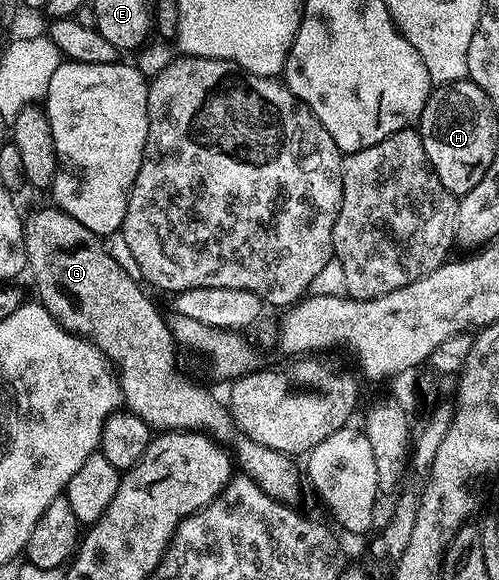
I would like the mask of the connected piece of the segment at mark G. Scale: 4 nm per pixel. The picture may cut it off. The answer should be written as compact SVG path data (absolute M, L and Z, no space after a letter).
M44 206L38 207L36 211L32 212L28 219L26 219L23 223L25 226L25 253L27 254L27 272L28 275L33 275L33 284L37 287L37 296L36 299L43 305L46 310L54 316L61 325L62 328L67 329L67 331L73 333L74 336L79 336L83 340L89 341L90 344L96 346L101 355L105 357L106 360L109 361L110 365L115 369L115 375L121 385L121 394L124 400L124 403L127 405L128 411L134 412L140 420L144 424L148 424L150 429L153 430L180 430L183 432L204 432L206 436L209 437L210 440L217 441L218 444L221 445L222 448L225 449L226 452L229 453L232 463L234 465L237 464L242 473L251 477L263 491L272 498L272 500L277 500L281 504L287 504L290 506L296 505L298 502L297 499L301 496L301 476L303 480L303 472L297 469L298 462L292 455L287 453L280 452L279 450L271 450L268 446L259 446L257 442L253 442L251 438L247 438L247 434L240 431L237 427L235 421L233 421L232 414L229 411L228 407L224 403L221 404L216 400L215 397L212 396L211 393L208 392L205 388L200 388L199 385L196 384L193 380L188 380L187 377L184 376L183 373L177 369L177 348L178 345L175 343L175 332L172 327L169 328L165 325L165 320L161 317L161 312L156 308L155 305L149 301L149 296L144 292L146 289L142 287L140 283L136 280L132 280L131 277L128 276L127 271L123 270L122 267L118 265L107 254L104 249L104 242L102 237L95 235L87 224L83 222L75 222L75 218L71 218L71 214L67 214L66 212L62 212L60 208L56 206L48 206L49 208L44 208Z

